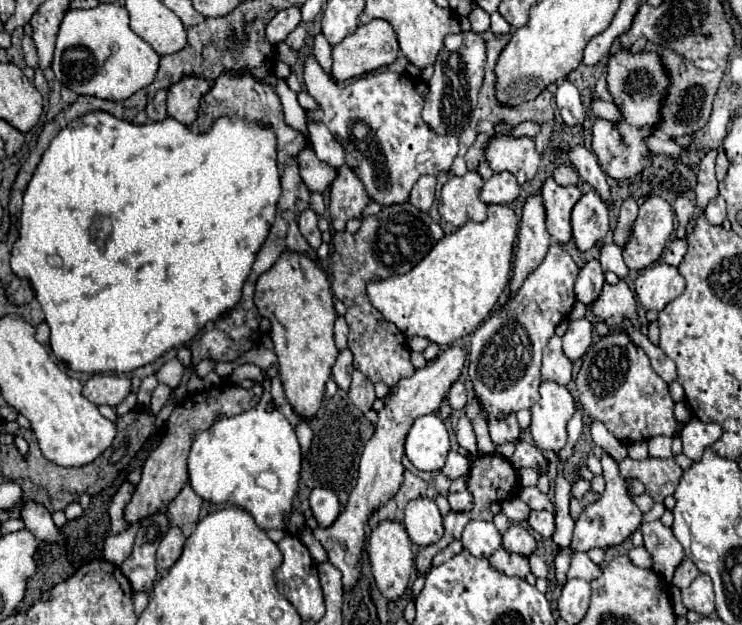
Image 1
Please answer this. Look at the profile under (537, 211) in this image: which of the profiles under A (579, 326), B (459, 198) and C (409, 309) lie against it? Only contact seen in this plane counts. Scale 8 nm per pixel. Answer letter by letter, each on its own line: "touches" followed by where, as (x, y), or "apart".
A: apart
B: apart
C: touches (513, 250)

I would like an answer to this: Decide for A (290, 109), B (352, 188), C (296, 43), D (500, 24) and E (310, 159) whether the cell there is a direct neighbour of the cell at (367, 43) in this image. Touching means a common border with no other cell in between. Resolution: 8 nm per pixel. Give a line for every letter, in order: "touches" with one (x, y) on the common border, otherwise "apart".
A: apart
B: apart
C: apart
D: apart
E: apart

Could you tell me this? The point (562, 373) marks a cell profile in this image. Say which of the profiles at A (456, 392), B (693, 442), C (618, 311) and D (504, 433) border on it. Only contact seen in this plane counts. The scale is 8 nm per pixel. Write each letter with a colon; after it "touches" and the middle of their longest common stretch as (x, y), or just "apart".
A: apart
B: apart
C: apart
D: apart

